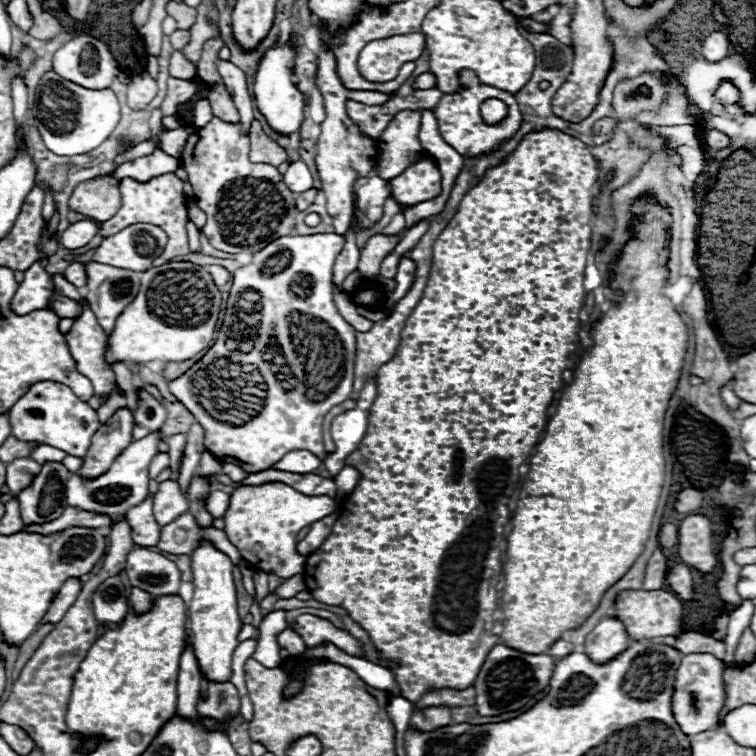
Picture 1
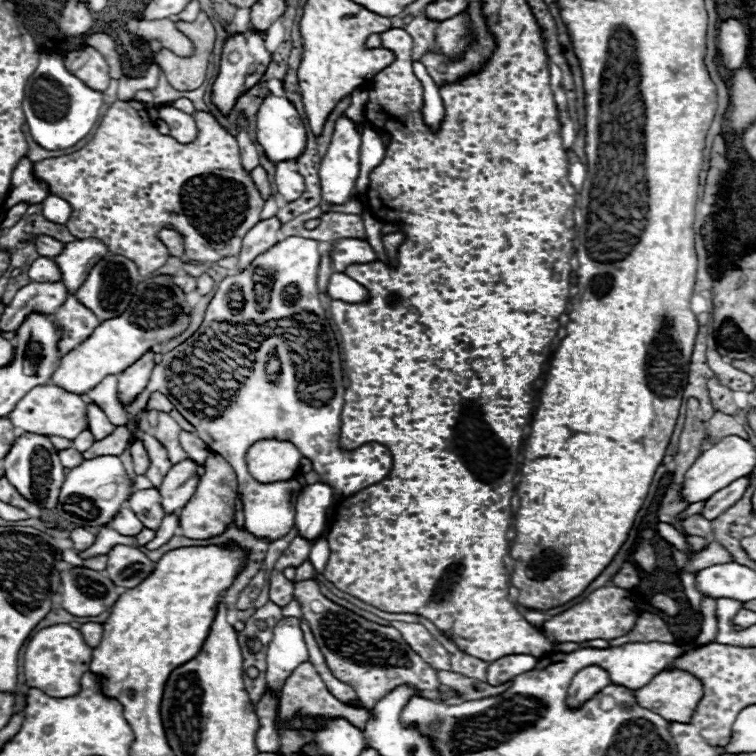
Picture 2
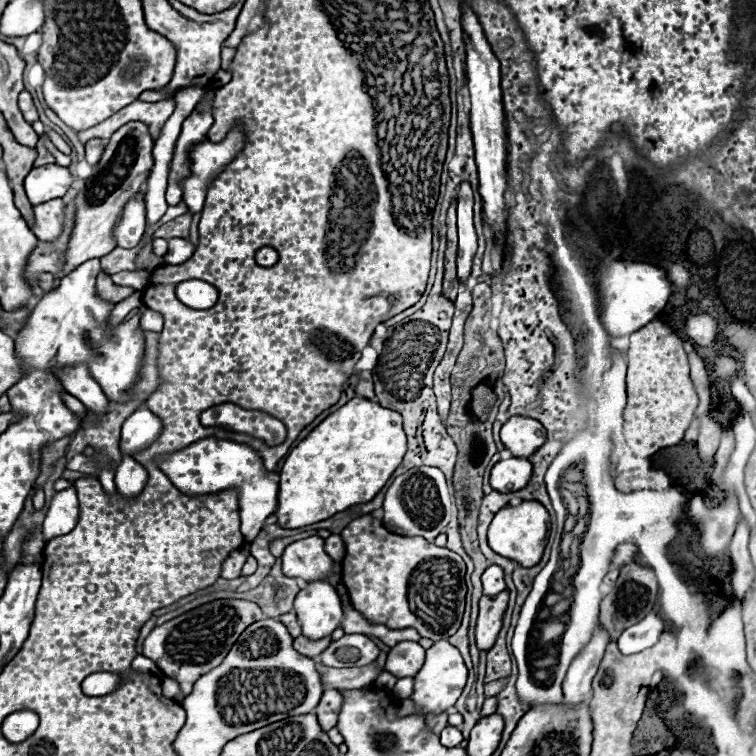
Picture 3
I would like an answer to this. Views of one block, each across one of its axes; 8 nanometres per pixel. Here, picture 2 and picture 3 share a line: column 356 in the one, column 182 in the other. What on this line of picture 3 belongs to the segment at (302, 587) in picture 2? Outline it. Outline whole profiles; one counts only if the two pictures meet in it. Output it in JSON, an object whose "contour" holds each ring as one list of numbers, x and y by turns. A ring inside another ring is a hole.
{"contour":[[216,600,210,604,204,604,200,608,194,608,162,626,156,626,150,636,144,640,144,656,154,660,158,668,164,672,164,676,174,678,180,684,180,690,184,696,192,692,194,682,204,674,216,668,224,656,228,654,228,648,238,640,240,632,248,628,248,624,254,624,256,620,264,618,262,610,254,602,246,600]]}

